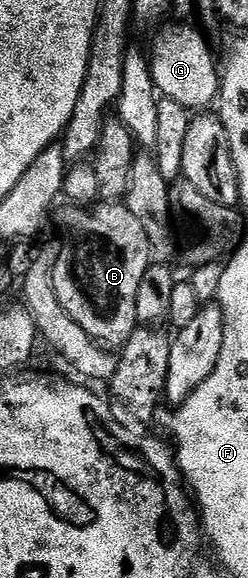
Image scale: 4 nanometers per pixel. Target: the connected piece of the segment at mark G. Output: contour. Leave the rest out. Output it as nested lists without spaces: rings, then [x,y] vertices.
[[[168,26],[153,35],[154,47],[148,50],[151,76],[157,93],[168,100],[176,100],[176,104],[184,104],[184,108],[191,112],[205,111],[215,105],[220,94],[219,63],[218,66],[214,63],[214,54],[202,39],[200,31],[190,26]]]

